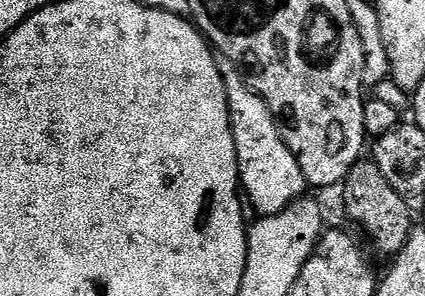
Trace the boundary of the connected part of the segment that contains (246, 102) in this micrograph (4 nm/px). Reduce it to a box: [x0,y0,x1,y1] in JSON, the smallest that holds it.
[216,53,306,215]

